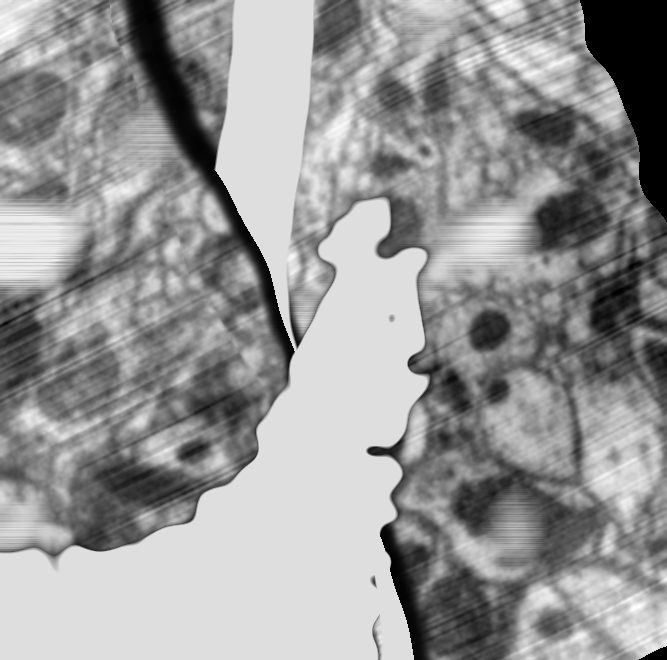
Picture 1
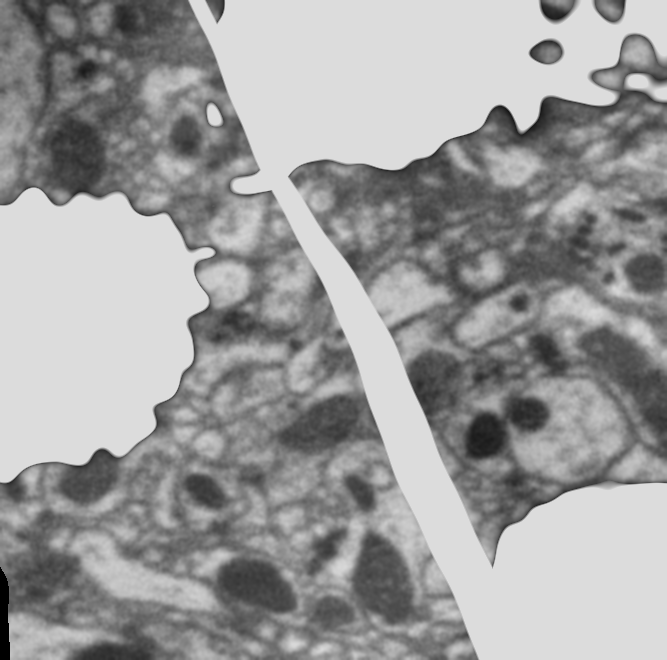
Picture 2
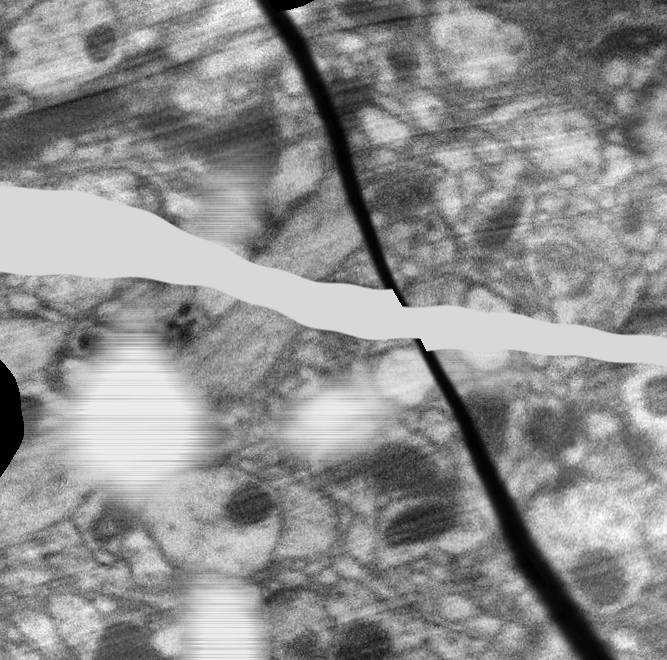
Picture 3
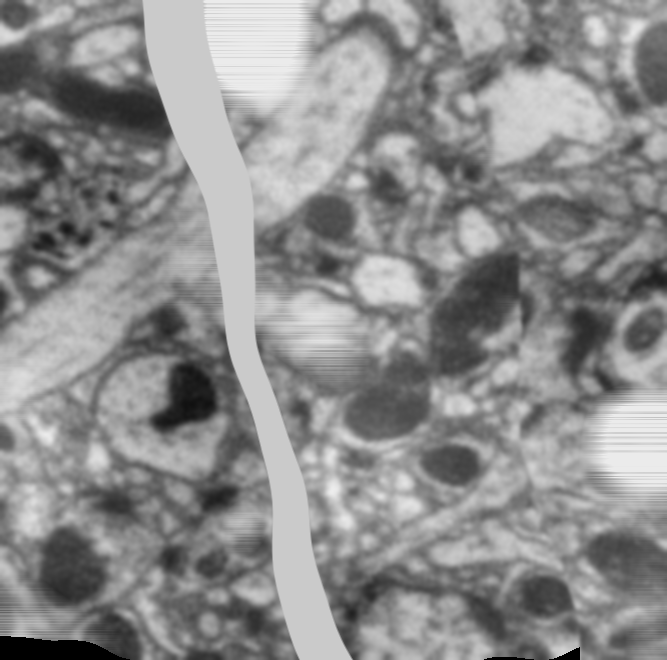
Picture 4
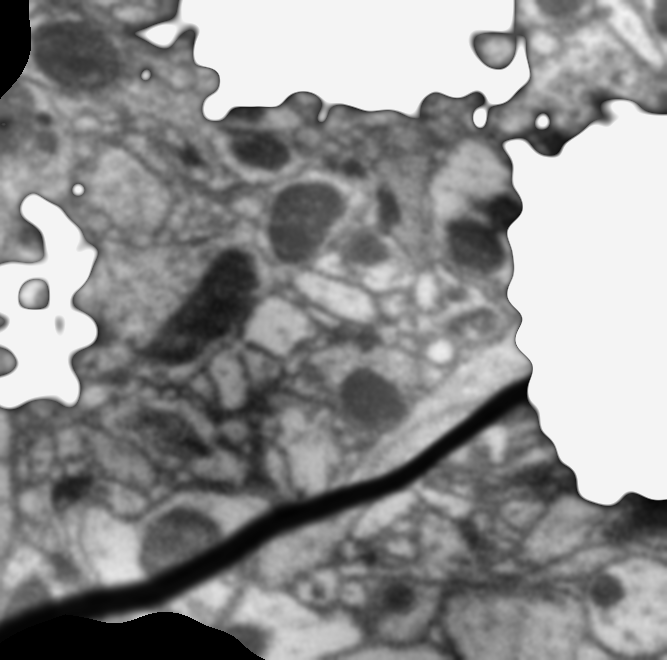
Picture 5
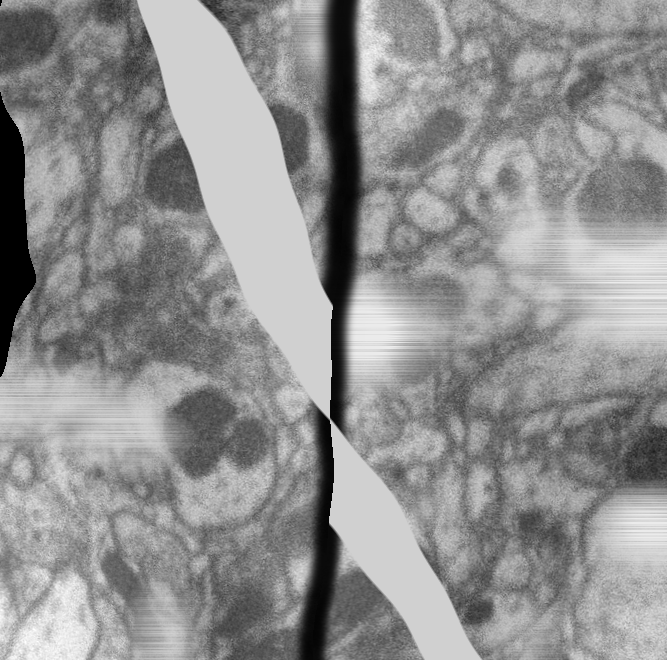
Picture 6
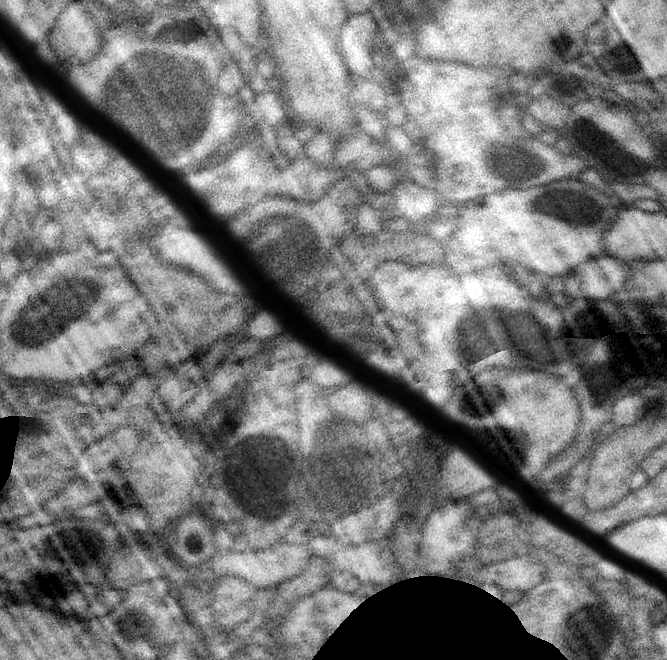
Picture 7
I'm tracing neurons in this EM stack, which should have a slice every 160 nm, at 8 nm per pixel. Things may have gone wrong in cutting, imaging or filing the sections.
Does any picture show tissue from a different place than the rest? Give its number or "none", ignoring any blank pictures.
none

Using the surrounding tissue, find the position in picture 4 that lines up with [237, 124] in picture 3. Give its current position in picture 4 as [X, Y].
[142, 91]

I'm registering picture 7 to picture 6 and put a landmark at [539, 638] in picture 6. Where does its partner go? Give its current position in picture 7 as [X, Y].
[601, 73]

